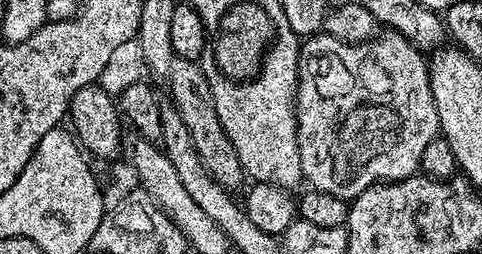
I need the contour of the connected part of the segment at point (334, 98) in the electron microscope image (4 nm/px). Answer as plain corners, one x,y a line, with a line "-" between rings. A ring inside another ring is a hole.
396,30
378,33
366,43
340,43
326,38
325,52
299,71
297,80
297,144
304,182
314,191
335,193
352,201
368,187
397,183
418,174
429,146
441,133
435,97
431,95
426,56

